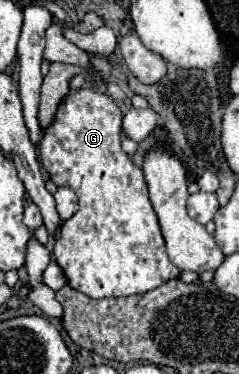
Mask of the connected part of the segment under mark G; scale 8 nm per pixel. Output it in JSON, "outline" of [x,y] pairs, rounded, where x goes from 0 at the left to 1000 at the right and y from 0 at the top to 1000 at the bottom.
{"outline":[[[393,238],[293,243],[234,297],[234,318],[192,345],[176,382],[159,388],[176,447],[201,457],[234,495],[285,495],[318,521],[335,559],[259,596],[251,628],[226,655],[234,703],[259,714],[285,762],[377,799],[577,789],[686,762],[711,746],[753,741],[753,719],[703,693],[695,650],[669,618],[661,580],[619,532],[619,500],[603,489],[594,452],[502,393],[510,297],[469,259]]]}

